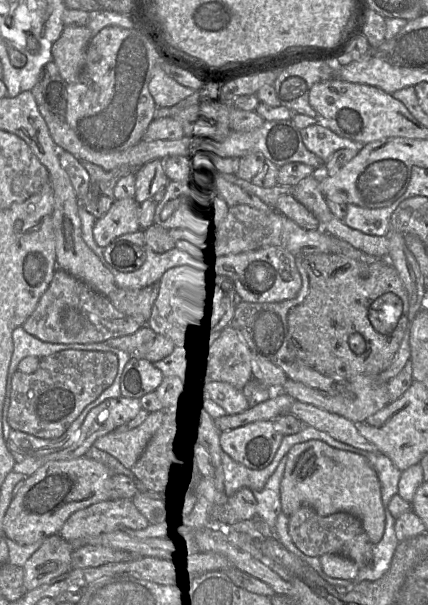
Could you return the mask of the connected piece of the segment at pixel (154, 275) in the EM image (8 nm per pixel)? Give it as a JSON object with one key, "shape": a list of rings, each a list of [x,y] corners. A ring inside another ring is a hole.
{"shape":[[[147,245],[144,247],[146,261],[136,271],[130,273],[118,272],[111,266],[105,267],[114,277],[118,288],[141,289],[157,283],[163,274],[175,267],[191,268],[200,271],[209,270],[209,260],[195,260],[187,256],[177,247],[164,253],[157,253]]]}

